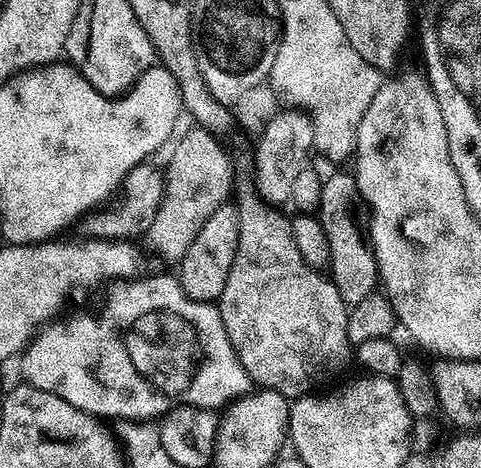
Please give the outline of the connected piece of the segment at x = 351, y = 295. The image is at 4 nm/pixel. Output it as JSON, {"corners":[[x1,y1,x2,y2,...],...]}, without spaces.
{"corners":[[351,171,336,172,325,179,321,186,318,219,322,222,322,230,326,230,326,239,330,241,330,262,327,271,330,273,332,285,342,294,342,302,346,305,362,302,375,291,378,286,378,269,376,255,367,243,360,241,362,228,356,225,356,177]]}

